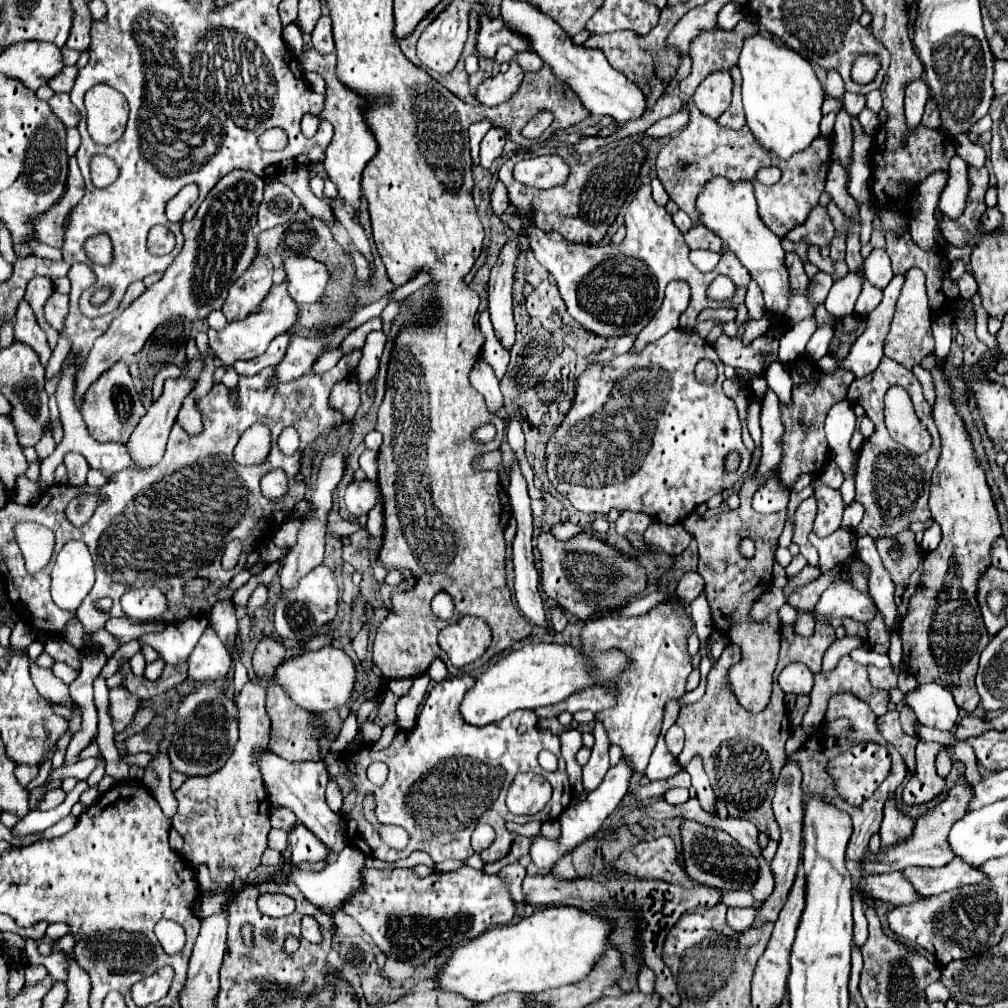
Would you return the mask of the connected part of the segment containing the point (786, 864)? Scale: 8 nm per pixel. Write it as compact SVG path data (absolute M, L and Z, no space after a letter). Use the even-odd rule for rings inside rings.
M789 759L779 773L777 791L775 791L775 797L773 797L775 819L781 827L779 849L775 853L775 859L771 861L771 871L773 871L773 877L775 877L775 891L771 893L769 899L763 901L763 907L757 911L755 925L777 919L777 915L779 915L779 911L781 911L787 895L789 895L789 889L793 887L793 881L797 877L797 867L799 867L799 859L801 859L801 829L803 829L803 825L801 825L801 819L803 819L803 785L801 783L803 783L803 773L801 773L799 763Z

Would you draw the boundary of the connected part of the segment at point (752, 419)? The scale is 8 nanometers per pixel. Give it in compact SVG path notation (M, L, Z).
M753 399L751 405L749 405L749 413L747 413L747 427L749 427L749 433L751 433L757 449L761 449L761 423L759 423L759 417L761 417L761 401Z

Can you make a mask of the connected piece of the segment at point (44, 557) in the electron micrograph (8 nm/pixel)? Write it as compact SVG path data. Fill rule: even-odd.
M19 523L17 525L17 543L23 551L29 573L37 573L37 571L45 569L47 563L51 561L55 539L53 539L53 535L47 535L47 529L43 525Z

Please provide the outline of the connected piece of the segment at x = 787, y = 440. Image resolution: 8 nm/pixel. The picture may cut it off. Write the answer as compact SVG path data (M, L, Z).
M791 365L789 371L795 381L793 405L791 407L781 405L783 423L785 423L785 435L783 435L785 453L783 453L783 461L773 469L779 473L779 477L783 479L783 483L787 487L791 487L801 473L819 473L823 463L829 459L829 445L827 445L827 437L823 431L823 421L825 421L825 415L831 409L831 405L845 399L847 387L855 379L855 375L851 371L837 369L837 373L833 373L833 375L823 375L821 371L815 371L811 381L803 383L803 379L799 379L795 365Z

